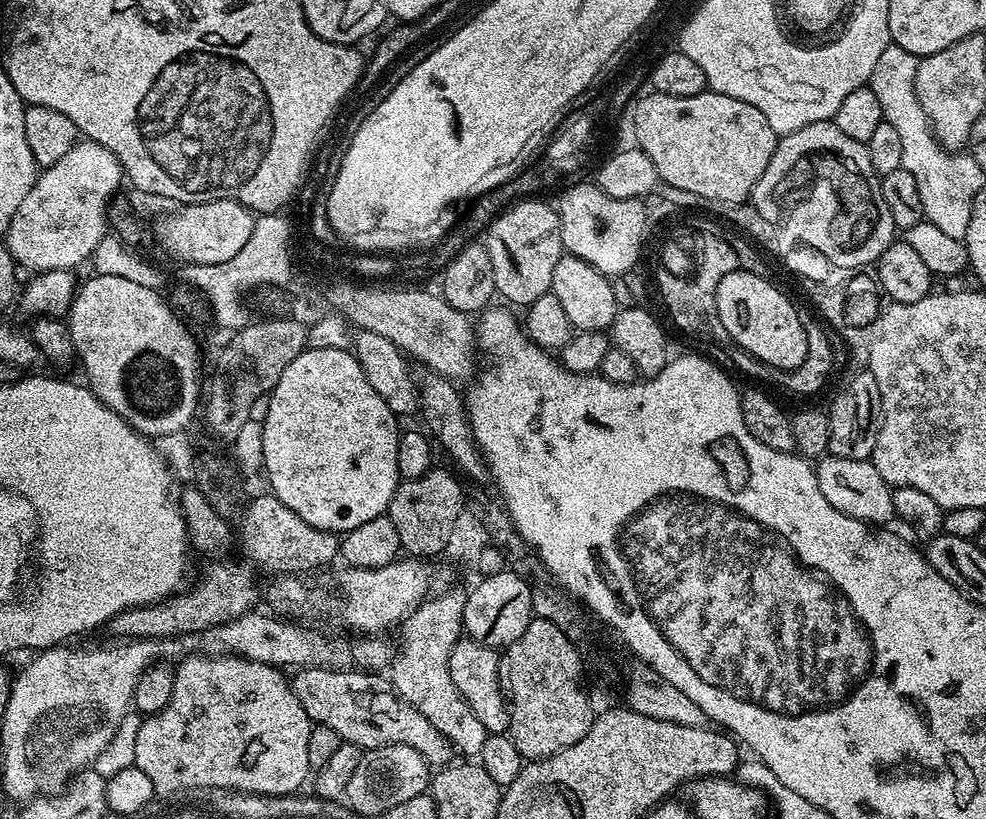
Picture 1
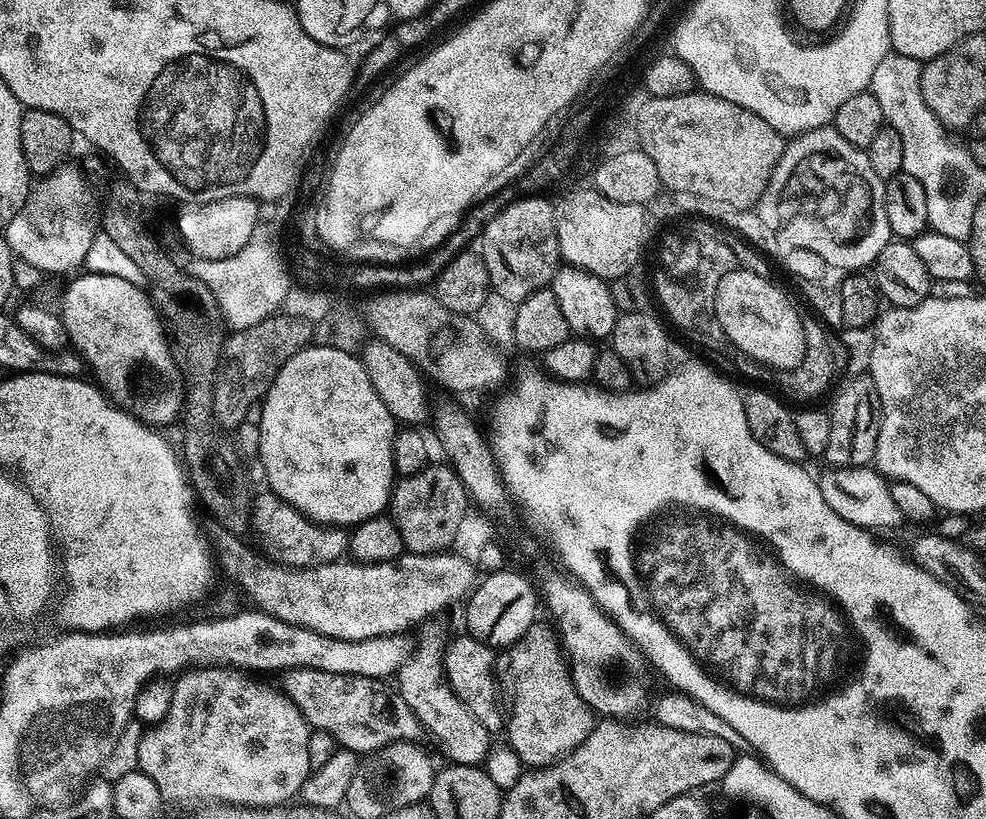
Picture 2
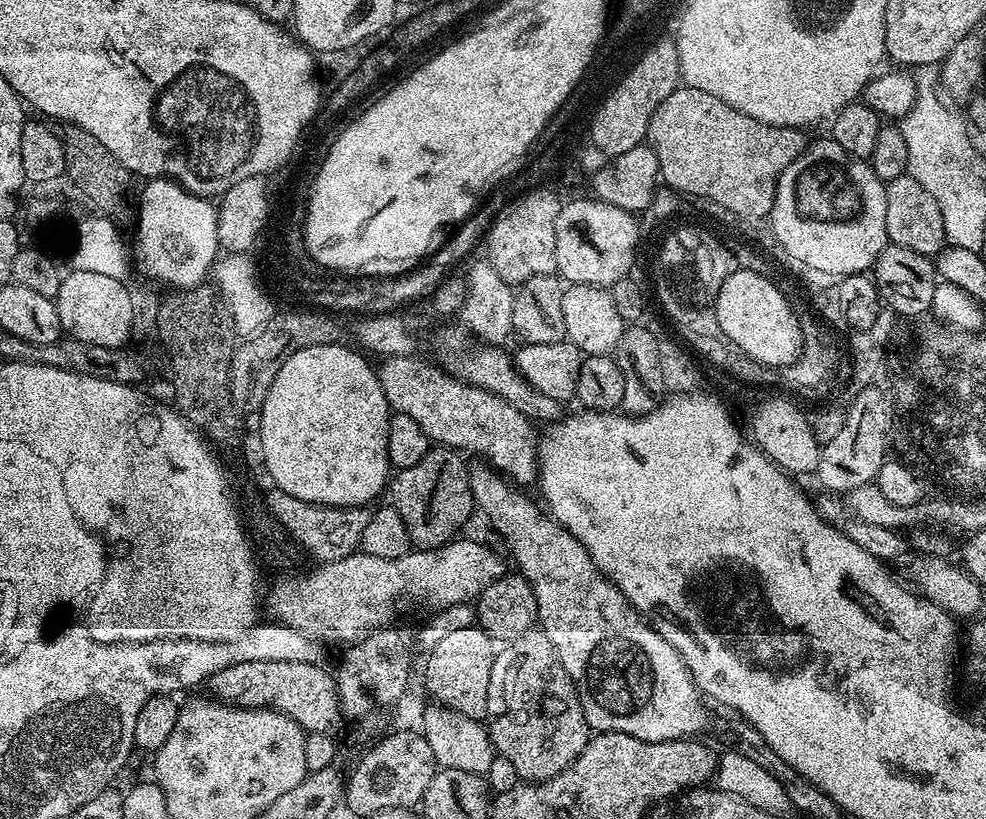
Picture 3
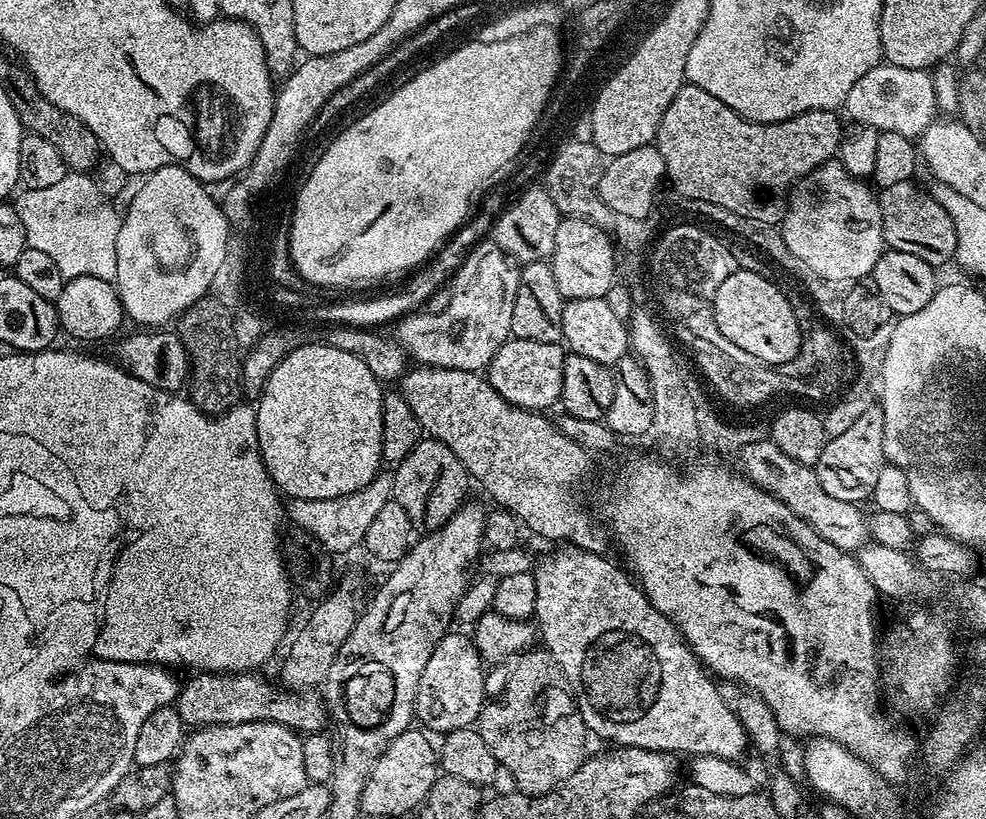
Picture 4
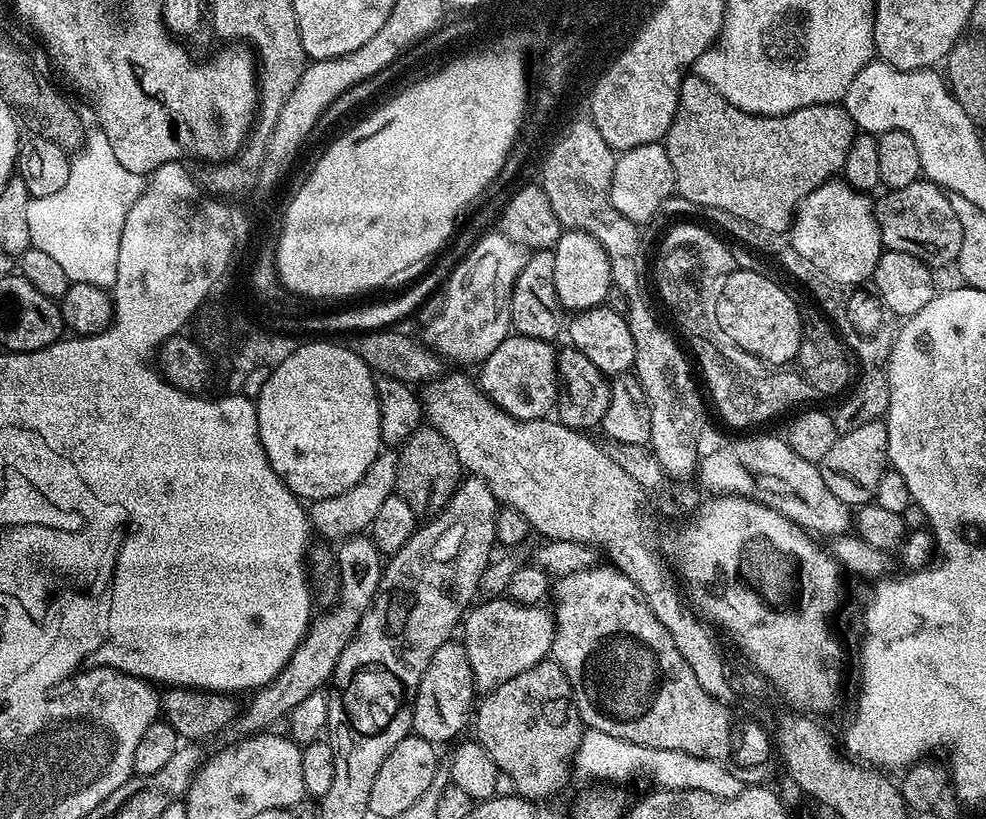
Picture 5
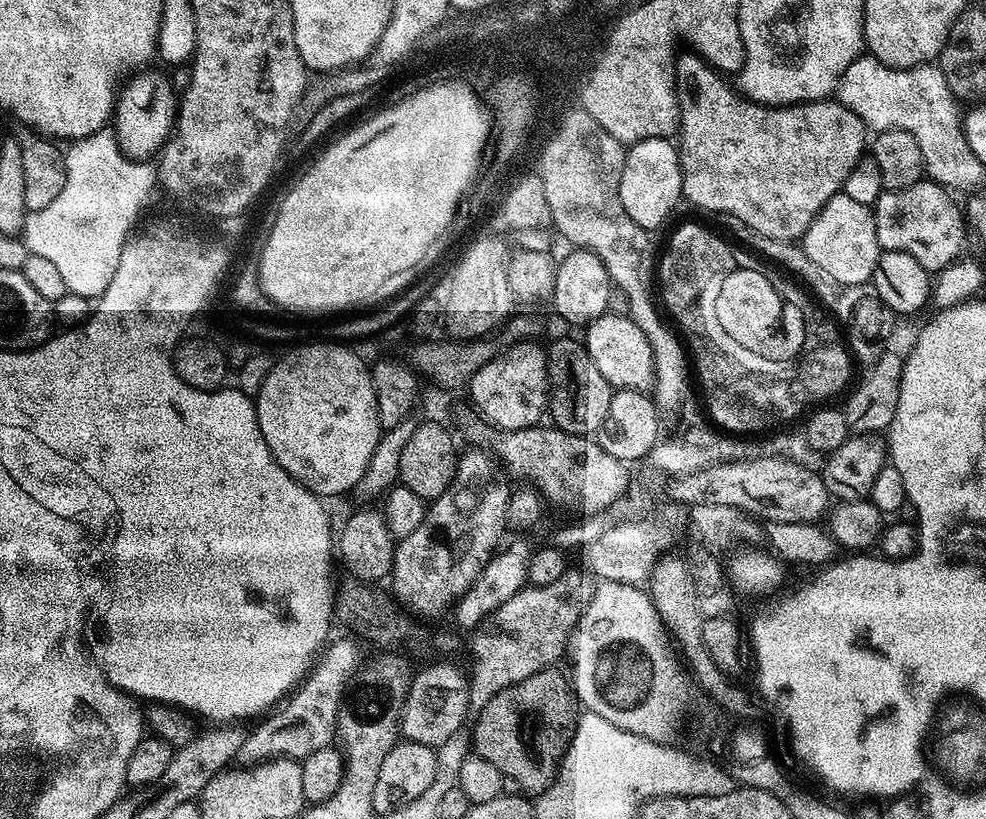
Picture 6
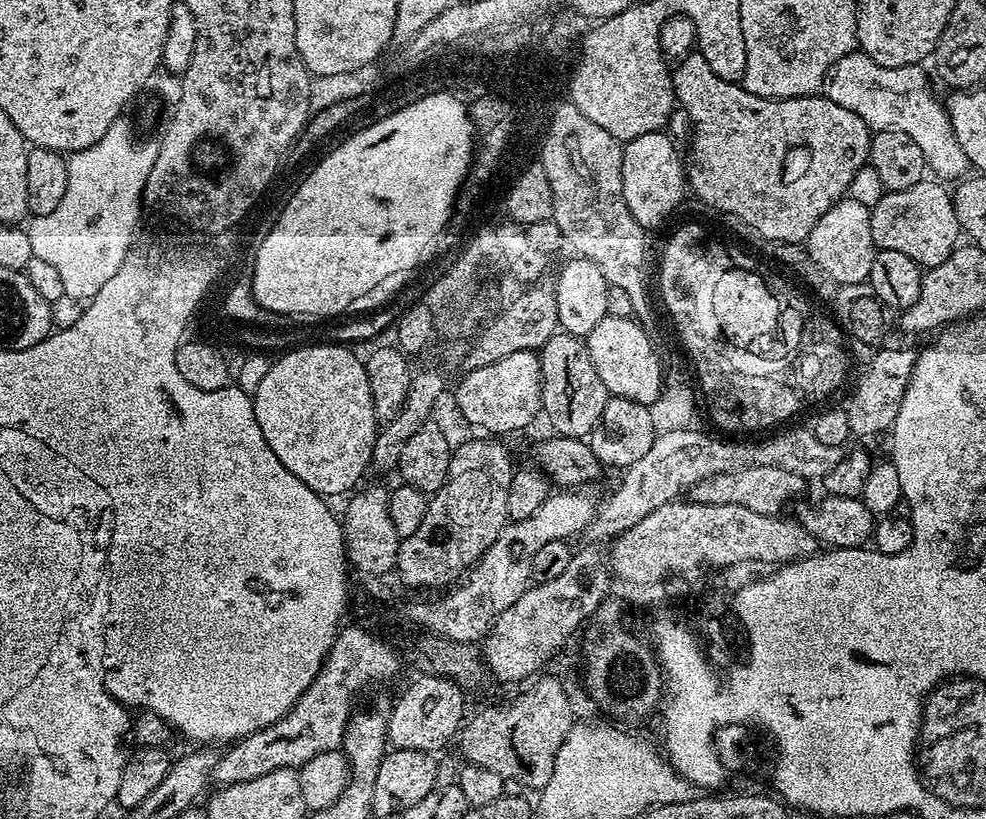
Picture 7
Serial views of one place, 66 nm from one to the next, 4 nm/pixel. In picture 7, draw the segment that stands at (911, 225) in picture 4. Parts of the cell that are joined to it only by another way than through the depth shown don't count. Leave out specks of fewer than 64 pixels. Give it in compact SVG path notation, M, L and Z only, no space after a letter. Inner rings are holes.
M923 178L906 190L885 191L882 199L871 208L870 230L877 249L898 250L898 254L906 254L906 258L924 270L946 262L961 243L962 233L958 214L954 214L952 192L943 187L947 188L935 179Z

